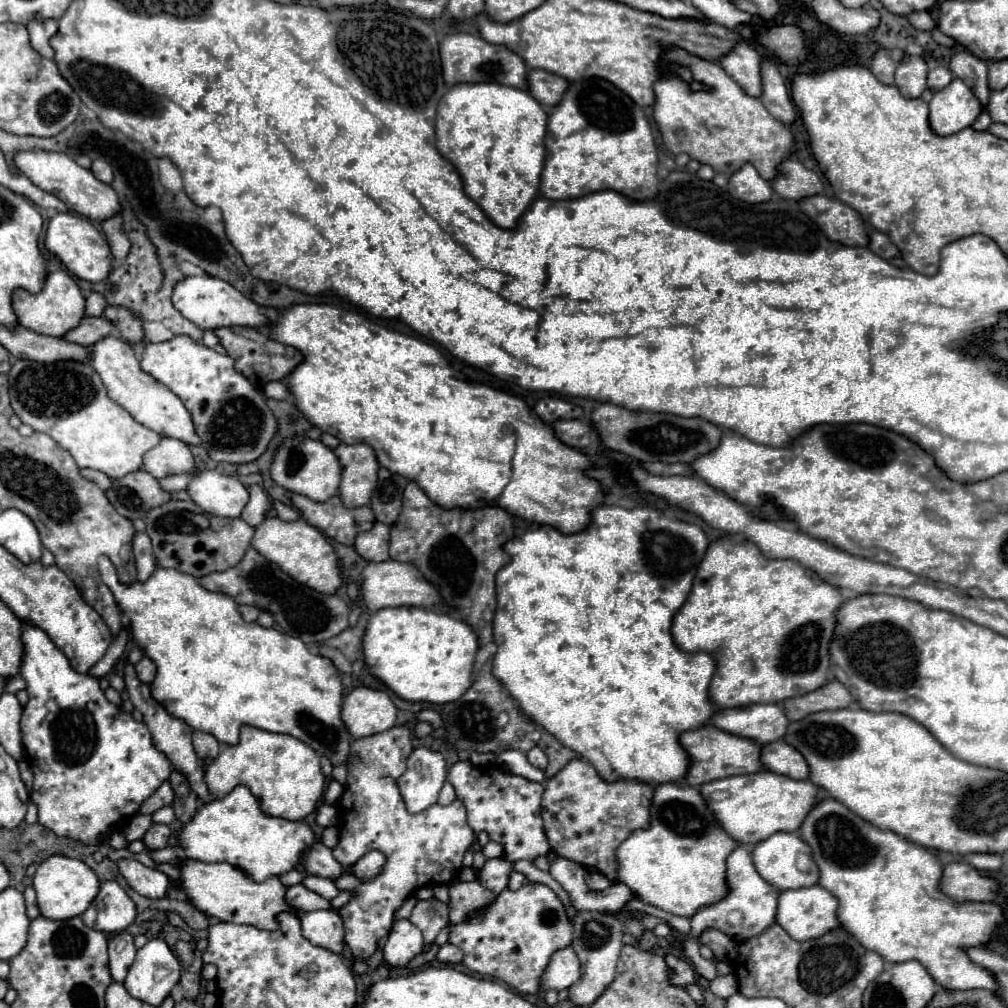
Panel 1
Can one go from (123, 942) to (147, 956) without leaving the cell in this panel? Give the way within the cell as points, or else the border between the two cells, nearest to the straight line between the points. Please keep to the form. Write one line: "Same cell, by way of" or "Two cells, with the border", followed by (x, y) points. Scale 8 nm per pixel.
Two cells, with the border (123, 983), (125, 981), (125, 978), (127, 977), (129, 968), (133, 965), (133, 962), (135, 961), (137, 949)

